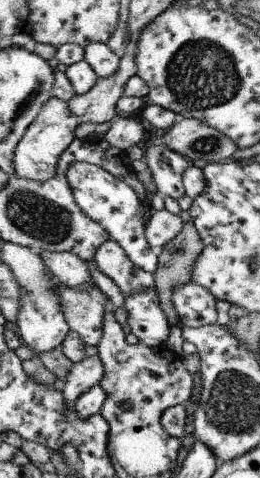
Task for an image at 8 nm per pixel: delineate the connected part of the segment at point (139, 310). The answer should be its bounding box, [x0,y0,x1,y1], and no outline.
[123,287,170,348]

